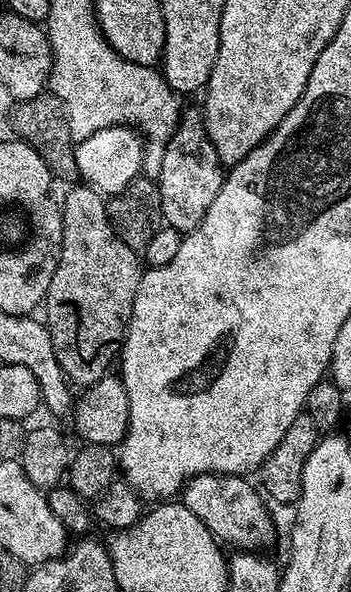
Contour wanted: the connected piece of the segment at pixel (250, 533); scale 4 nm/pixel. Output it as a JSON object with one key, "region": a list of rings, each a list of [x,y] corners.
{"region":[[[198,473],[182,486],[180,500],[188,507],[188,511],[192,511],[192,515],[201,519],[204,527],[208,527],[219,542],[227,546],[228,544],[234,545],[230,547],[238,551],[262,551],[267,548],[265,545],[274,537],[274,521],[270,518],[269,511],[266,510],[267,502],[263,494],[257,488],[254,490],[246,481],[249,480],[245,476],[233,473]]]}

